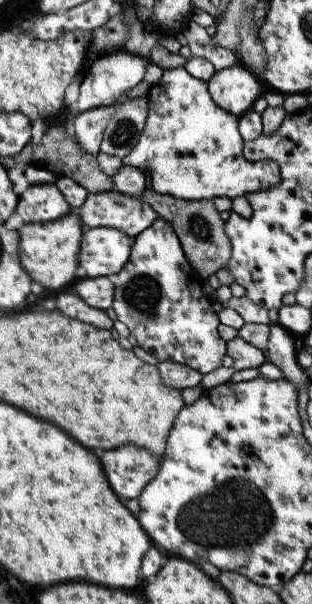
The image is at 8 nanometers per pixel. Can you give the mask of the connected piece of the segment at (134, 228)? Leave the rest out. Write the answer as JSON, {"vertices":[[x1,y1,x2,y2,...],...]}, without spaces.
{"vertices":[[107,191,102,194,88,196,86,202,77,208,80,220,86,229,98,227,112,227,121,230,132,238,146,230,159,214,143,200,134,199,119,193,118,191]]}

